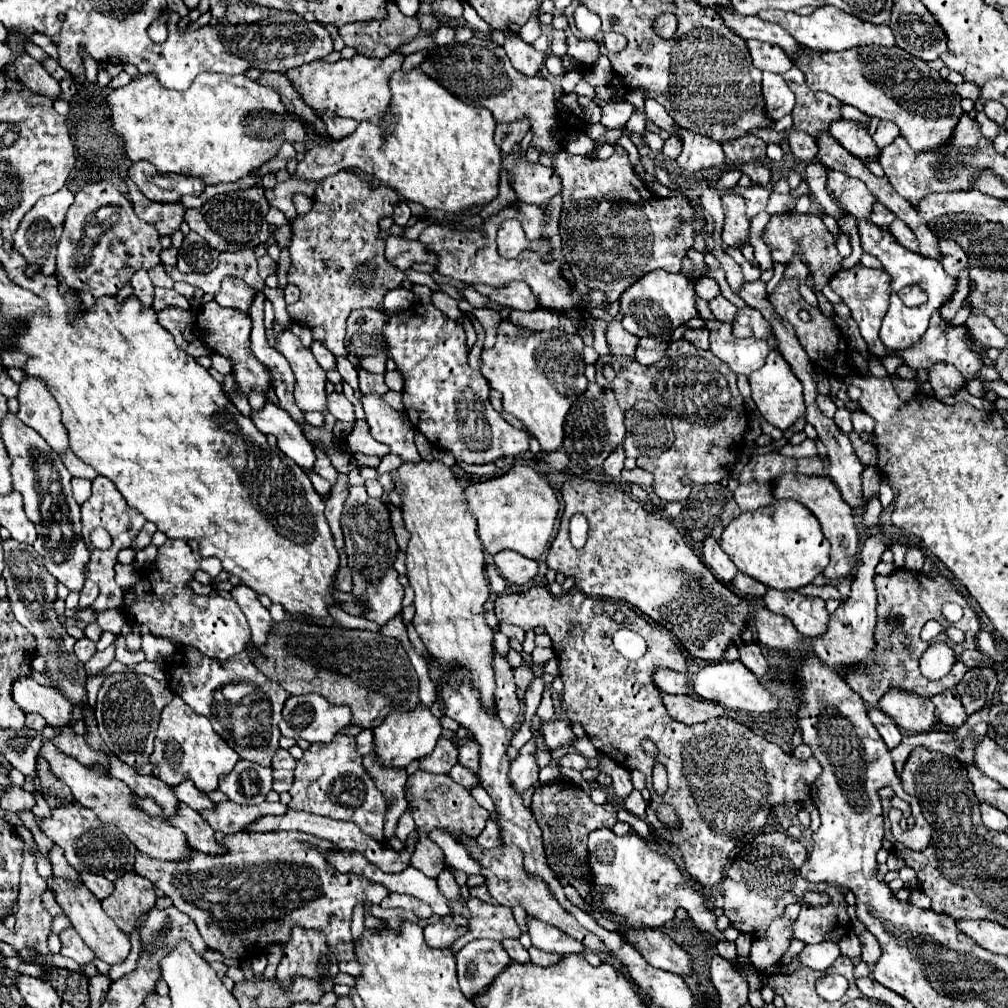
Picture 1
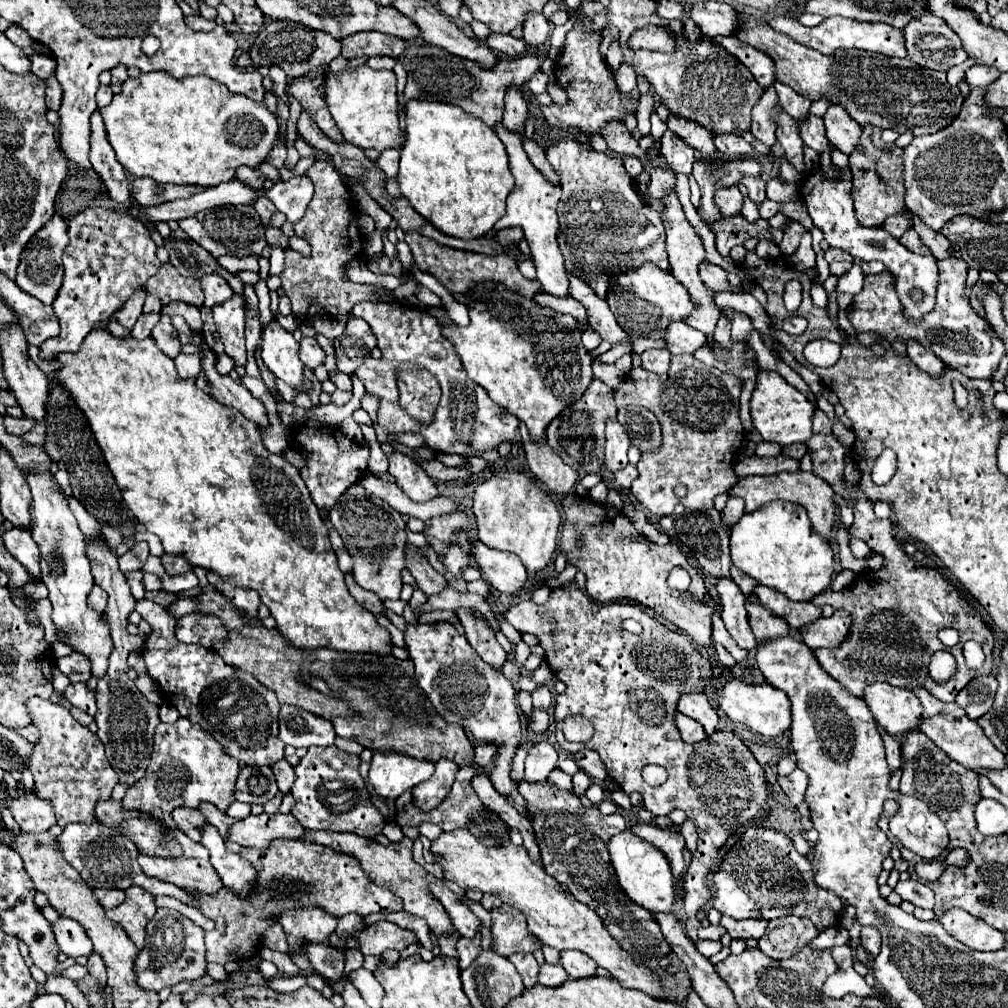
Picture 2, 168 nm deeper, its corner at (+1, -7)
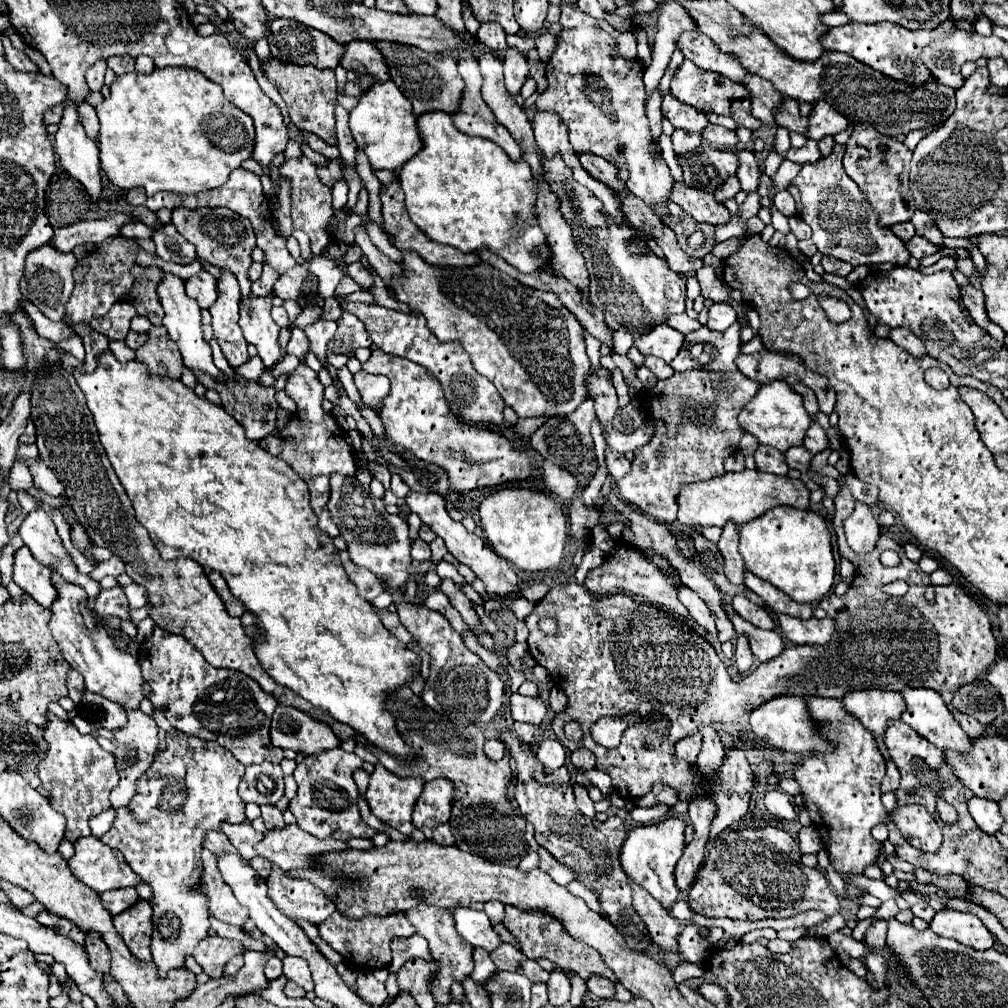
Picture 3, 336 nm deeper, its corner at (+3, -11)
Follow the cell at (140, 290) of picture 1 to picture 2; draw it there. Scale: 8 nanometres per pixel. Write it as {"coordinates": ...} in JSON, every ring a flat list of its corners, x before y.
{"coordinates":[[139,290,113,314,113,318,117,318,125,328,131,330,143,312,143,302,145,302,145,290]]}

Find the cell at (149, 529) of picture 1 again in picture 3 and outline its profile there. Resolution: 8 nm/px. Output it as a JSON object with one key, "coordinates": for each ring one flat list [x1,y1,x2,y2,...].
{"coordinates":[[111,556,109,560,105,560,105,562,101,562,101,564,97,564,95,566,95,570,91,572,91,578,93,580,101,580,101,578,105,578,105,576,119,576,119,574,123,574,125,572,125,568,123,568,123,562,117,558,117,556]]}

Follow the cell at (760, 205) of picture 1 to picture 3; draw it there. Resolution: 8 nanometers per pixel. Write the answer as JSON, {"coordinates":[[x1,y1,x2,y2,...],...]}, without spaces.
{"coordinates":[[741,148,737,150,737,160,739,160,739,168,737,168,737,178,743,186,745,192,753,192,757,190,757,184,759,184,759,164,757,164,757,158,751,150,747,148]]}

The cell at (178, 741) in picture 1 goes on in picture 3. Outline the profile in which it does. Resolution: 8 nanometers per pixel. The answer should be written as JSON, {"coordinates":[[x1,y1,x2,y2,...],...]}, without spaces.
{"coordinates":[[167,736,169,748,159,752,149,768,151,776,141,776,137,780,137,792,131,802,123,808,117,808,115,822,107,834,99,840,111,848,123,852,125,862,133,868,135,874,141,876,153,888,153,940,151,952,153,960,159,968,159,976,165,978,169,970,181,968,185,956,193,954,193,948,207,936,209,924,209,898,197,890,201,886,203,864,201,864,201,850,203,838,209,830,221,830,223,822,229,824,243,824,245,818,245,802,237,794,237,786,245,774,245,766,233,758,227,748,221,748,217,742,207,742,195,736]]}

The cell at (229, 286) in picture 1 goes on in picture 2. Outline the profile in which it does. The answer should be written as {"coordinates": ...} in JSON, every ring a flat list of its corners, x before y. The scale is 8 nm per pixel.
{"coordinates":[[211,274,211,276,203,276,201,278,201,288,205,292,205,306,213,308,215,304,223,304,225,300,229,300,233,296,231,286,225,282,225,278,221,278,219,274]]}

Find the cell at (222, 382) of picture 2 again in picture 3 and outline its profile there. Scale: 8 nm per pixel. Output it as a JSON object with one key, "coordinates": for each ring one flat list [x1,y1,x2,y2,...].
{"coordinates":[[163,272,161,276,161,282,157,286,157,294,159,294,159,302,165,310,165,318,163,318,163,326,167,328,169,332,169,338,179,346,179,352,183,356,183,362,187,368,199,368,199,370,205,370,207,374,215,376,217,380,223,378,221,370,217,370,217,366,213,364,213,358,211,358,211,348,209,344,203,340,203,330,201,330,201,310,197,308,197,302,191,300,187,294,185,294,185,286,183,286,183,280,175,274,169,274,169,272]]}

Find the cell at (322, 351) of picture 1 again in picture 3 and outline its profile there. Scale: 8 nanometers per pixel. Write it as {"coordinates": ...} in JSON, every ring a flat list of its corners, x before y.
{"coordinates":[[291,328,291,338,289,338,289,344,287,344,287,352,295,354,303,362,307,350,309,350,309,340,305,340,305,332,299,330,299,328]]}

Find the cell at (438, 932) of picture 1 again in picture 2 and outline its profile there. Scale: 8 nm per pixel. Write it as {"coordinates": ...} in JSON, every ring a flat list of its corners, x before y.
{"coordinates":[[477,934,477,936,471,938,471,940,467,940,467,938,461,936,461,938,457,940,457,952,459,952,457,964,459,964,459,968,461,968,461,970,467,968,467,966,477,958,479,950,481,950,481,934]]}

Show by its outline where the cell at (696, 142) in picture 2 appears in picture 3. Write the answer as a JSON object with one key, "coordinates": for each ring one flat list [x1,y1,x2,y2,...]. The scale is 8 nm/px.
{"coordinates":[[673,94,663,96,663,116,675,126,687,132,703,132,709,124,707,116,697,108,689,108,689,104,681,104]]}

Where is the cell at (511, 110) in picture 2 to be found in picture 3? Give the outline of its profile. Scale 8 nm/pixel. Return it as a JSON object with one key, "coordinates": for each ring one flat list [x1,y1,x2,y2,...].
{"coordinates":[[507,48,505,56,503,56,503,66,505,66,505,86,515,96,515,94,519,94,527,74,529,74,527,58,517,48]]}

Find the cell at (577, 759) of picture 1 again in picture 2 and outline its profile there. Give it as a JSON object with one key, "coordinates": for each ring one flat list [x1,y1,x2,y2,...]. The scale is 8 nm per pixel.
{"coordinates":[[579,770,579,772,573,774,573,790,575,790,577,796,581,796,587,790,589,784,591,784,591,778,583,770]]}

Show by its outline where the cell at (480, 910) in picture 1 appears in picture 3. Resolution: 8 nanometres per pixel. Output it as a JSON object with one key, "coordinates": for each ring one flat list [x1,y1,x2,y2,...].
{"coordinates":[[507,906,505,908,505,920,503,924,511,930,511,934,521,942,521,952,527,958,549,958,557,968,575,970,583,980,589,980,593,974,605,976,611,982,619,982,617,976,609,970,609,966,601,960,601,954,587,944,581,944,581,940,573,940,573,936,565,936,565,928,561,928,559,920,553,920,551,916,545,916,545,912,521,912,519,908]]}

